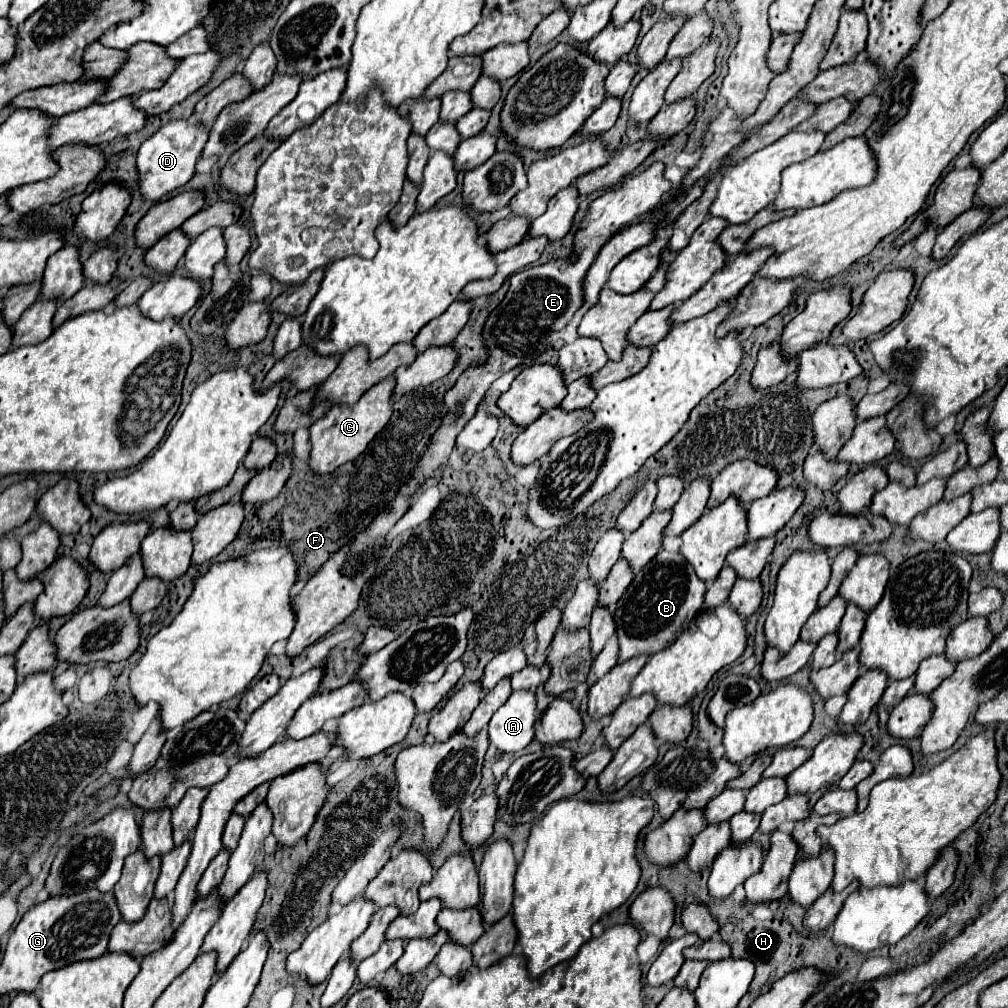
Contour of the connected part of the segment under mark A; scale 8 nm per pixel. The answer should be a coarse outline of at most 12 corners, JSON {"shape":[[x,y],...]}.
{"shape":[[535,689],[515,691],[489,721],[501,753],[535,737]]}

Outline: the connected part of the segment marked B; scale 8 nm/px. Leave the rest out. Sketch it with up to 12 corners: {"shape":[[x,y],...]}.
{"shape":[[661,549],[615,605],[619,661],[667,649],[705,583]]}

